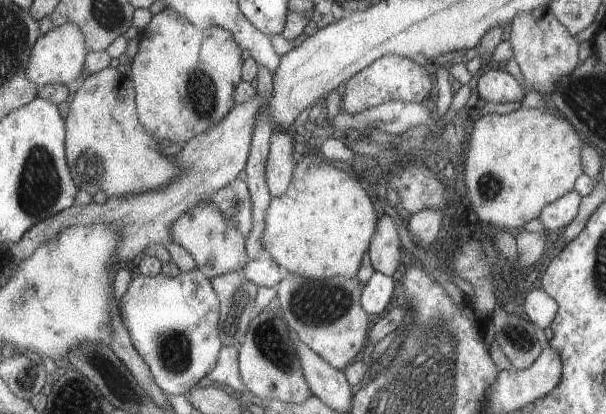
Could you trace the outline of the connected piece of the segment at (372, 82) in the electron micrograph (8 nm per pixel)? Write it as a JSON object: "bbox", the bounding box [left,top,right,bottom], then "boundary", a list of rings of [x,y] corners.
{"bbox":[341,54,429,115],"boundary":[[[395,54],[382,55],[363,70],[357,71],[345,83],[345,89],[341,93],[341,111],[353,115],[383,102],[397,100],[411,103],[425,102],[425,95],[429,91],[429,78],[422,66],[415,65],[406,57]]]}

